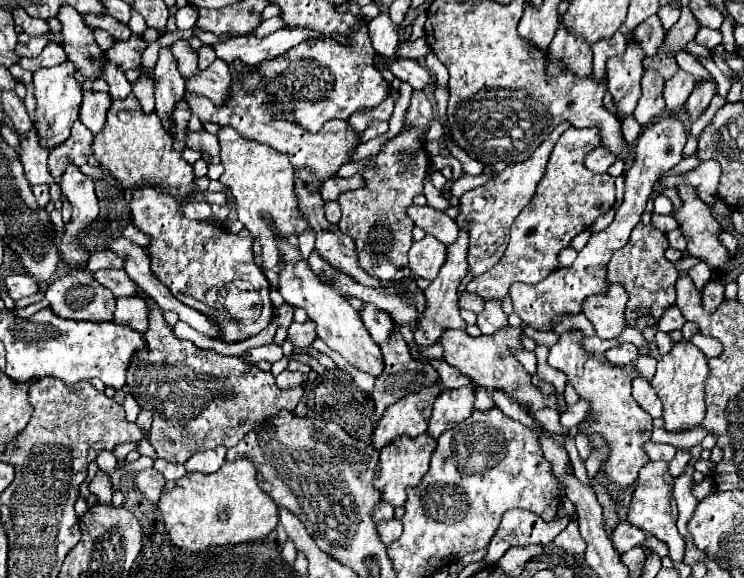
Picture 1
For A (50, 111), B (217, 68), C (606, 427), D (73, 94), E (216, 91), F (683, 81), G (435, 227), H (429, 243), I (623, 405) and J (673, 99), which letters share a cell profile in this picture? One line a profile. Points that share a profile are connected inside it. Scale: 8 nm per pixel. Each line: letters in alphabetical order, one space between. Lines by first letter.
A D
B E
C I
F J
G
H

